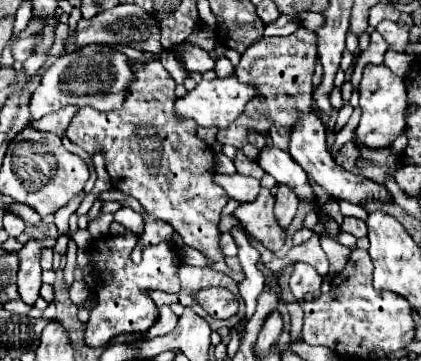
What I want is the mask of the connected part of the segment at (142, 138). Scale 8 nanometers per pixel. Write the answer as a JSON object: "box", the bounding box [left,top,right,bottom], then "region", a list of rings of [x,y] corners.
{"box":[67,61,229,261],"region":[[[151,61],[149,65],[145,65],[143,69],[135,73],[137,73],[137,81],[129,87],[129,97],[119,111],[101,113],[101,111],[83,107],[69,123],[67,137],[73,143],[77,143],[81,149],[85,149],[89,155],[103,149],[107,153],[105,155],[107,171],[115,189],[135,197],[143,205],[143,209],[155,219],[167,221],[181,235],[187,247],[199,249],[205,257],[213,261],[225,261],[225,255],[219,247],[221,231],[217,223],[221,219],[221,211],[227,205],[229,197],[217,183],[211,181],[215,173],[213,151],[205,141],[197,137],[197,123],[193,119],[177,117],[175,113],[175,101],[177,101],[175,85],[177,83],[161,65],[161,61]]]}

